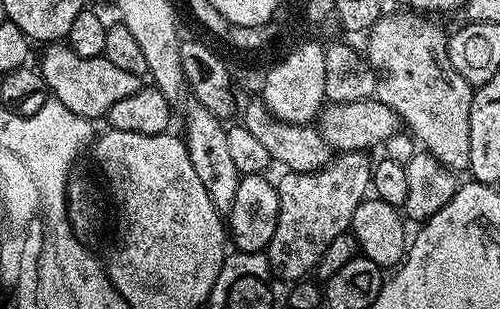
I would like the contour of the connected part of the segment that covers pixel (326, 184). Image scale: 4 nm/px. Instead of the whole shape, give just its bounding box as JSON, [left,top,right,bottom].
[265,151,372,282]

